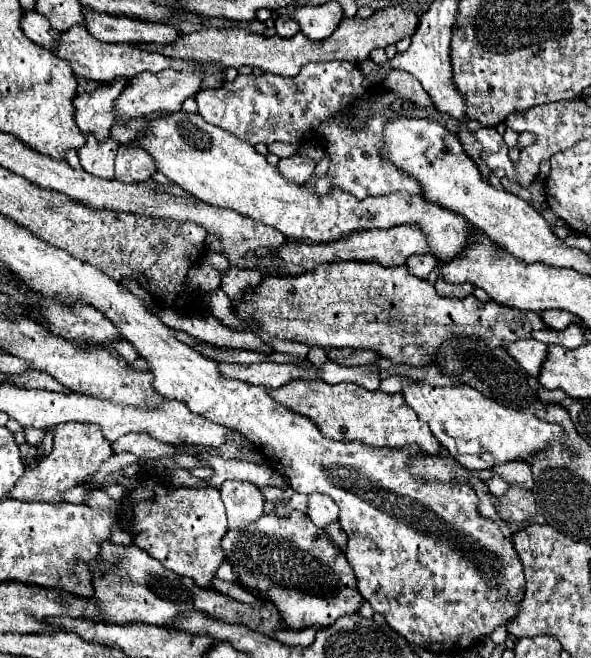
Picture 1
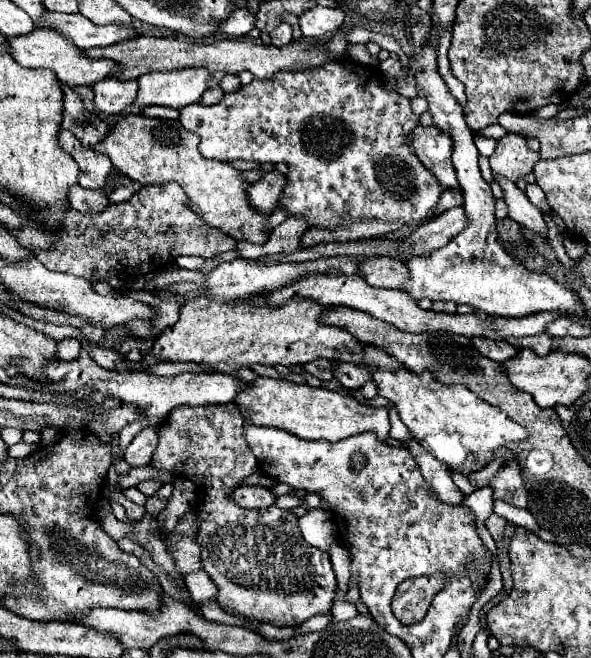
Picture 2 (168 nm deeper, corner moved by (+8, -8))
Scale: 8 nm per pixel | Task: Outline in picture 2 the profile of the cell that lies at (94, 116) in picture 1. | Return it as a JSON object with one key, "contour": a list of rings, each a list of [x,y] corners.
{"contour":[[[104,78],[102,82],[94,84],[94,106],[104,114],[122,114],[136,100],[136,90],[136,80]]]}

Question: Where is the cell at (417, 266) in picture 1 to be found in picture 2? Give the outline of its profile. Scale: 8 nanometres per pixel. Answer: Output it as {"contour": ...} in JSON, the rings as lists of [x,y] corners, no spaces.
{"contour":[[[368,258],[368,262],[360,262],[358,274],[370,284],[378,288],[402,288],[408,278],[408,270],[396,258]]]}

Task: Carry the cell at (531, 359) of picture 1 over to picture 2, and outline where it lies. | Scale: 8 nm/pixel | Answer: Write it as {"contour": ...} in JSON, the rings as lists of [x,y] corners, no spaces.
{"contour":[[[470,338],[470,340],[474,344],[474,348],[482,356],[486,356],[486,358],[490,358],[494,362],[506,362],[508,358],[516,356],[516,352],[518,352],[518,348],[510,346],[506,340],[500,340],[500,342],[488,340],[488,338]]]}

